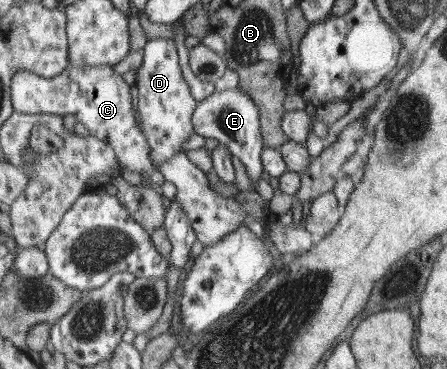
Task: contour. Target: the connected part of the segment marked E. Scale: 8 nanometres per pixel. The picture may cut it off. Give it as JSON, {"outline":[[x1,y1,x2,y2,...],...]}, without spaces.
{"outline":[[239,86,231,90,216,91,204,101,197,104,197,110,193,117,194,130,212,144,223,143,230,148,234,157,240,158,244,166,248,168,248,177,251,177,251,184,258,190,260,176,264,174,262,153,266,147,264,134,260,121,260,112,248,96]]}

